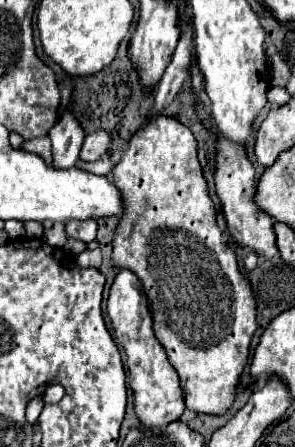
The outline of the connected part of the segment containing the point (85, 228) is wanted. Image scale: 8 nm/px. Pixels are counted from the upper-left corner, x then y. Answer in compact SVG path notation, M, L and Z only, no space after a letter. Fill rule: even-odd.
M69 220L65 224L65 232L71 238L83 240L83 242L93 242L97 234L97 222L95 220Z

